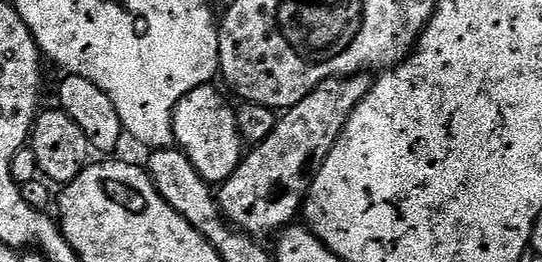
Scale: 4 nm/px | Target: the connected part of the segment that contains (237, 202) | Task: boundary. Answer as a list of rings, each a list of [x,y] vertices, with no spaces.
[[[368,74],[342,76],[318,85],[313,92],[306,94],[306,98],[302,98],[302,102],[287,109],[277,119],[270,138],[255,145],[243,157],[228,180],[219,185],[220,211],[223,212],[224,218],[229,224],[239,228],[241,232],[247,232],[253,238],[264,238],[267,232],[276,234],[289,227],[295,221],[292,219],[301,215],[304,202],[308,198],[308,187],[312,185],[317,170],[322,166],[322,162],[326,162],[330,150],[334,150],[334,142],[338,142],[350,114],[354,114],[354,110],[362,102],[362,98],[366,98],[366,94],[372,88],[373,77],[364,75]]]

